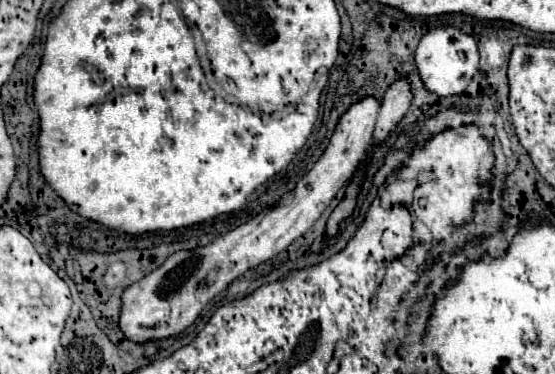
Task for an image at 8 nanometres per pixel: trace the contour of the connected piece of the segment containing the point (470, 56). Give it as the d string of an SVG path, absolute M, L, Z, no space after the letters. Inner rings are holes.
M437 27L437 29L427 31L421 37L419 47L415 51L415 63L417 63L419 75L421 75L421 79L429 91L437 93L439 97L463 93L465 87L469 85L469 81L473 79L473 75L477 73L477 67L479 67L477 43L471 35L467 35L461 29Z

